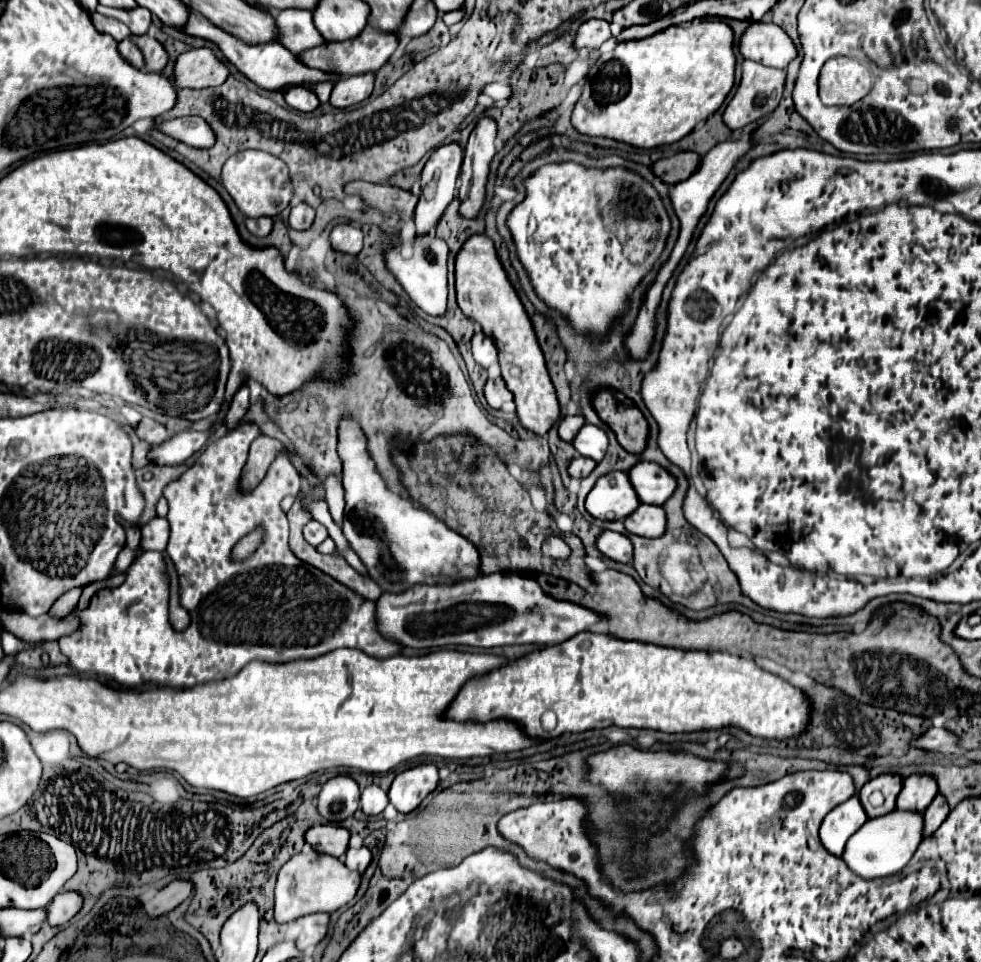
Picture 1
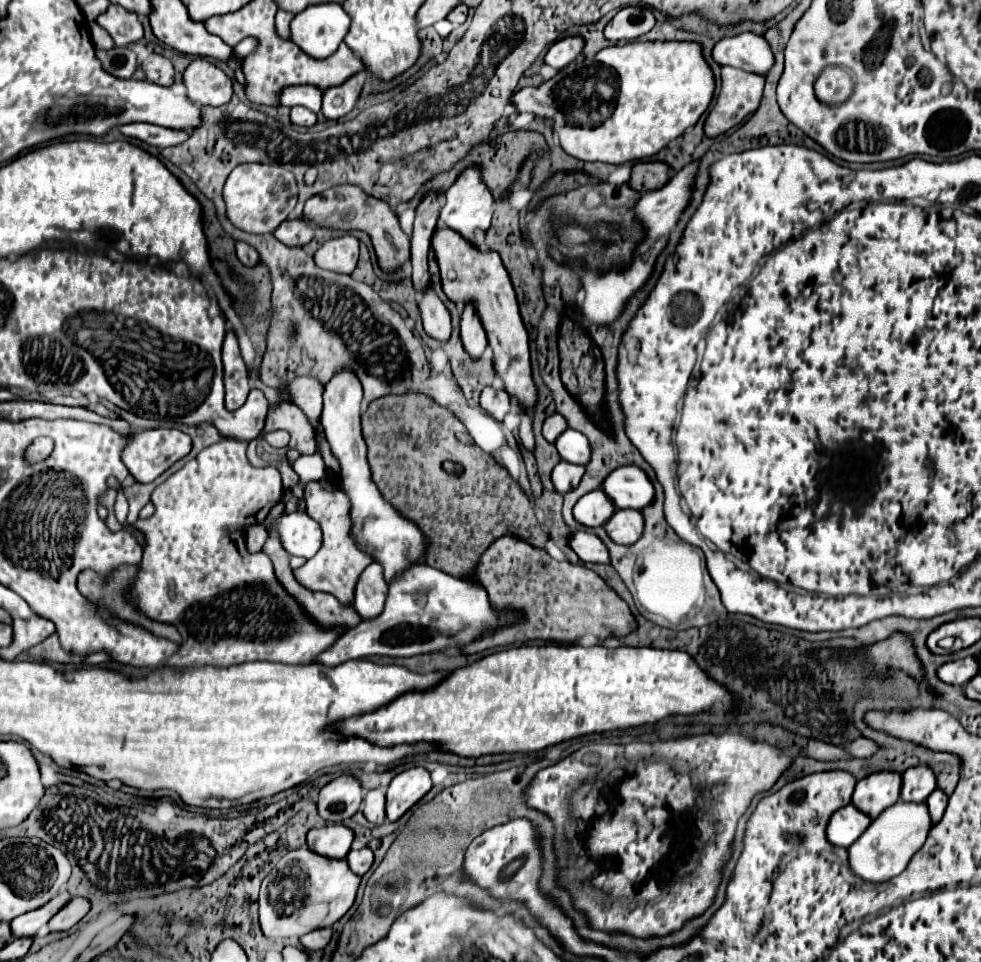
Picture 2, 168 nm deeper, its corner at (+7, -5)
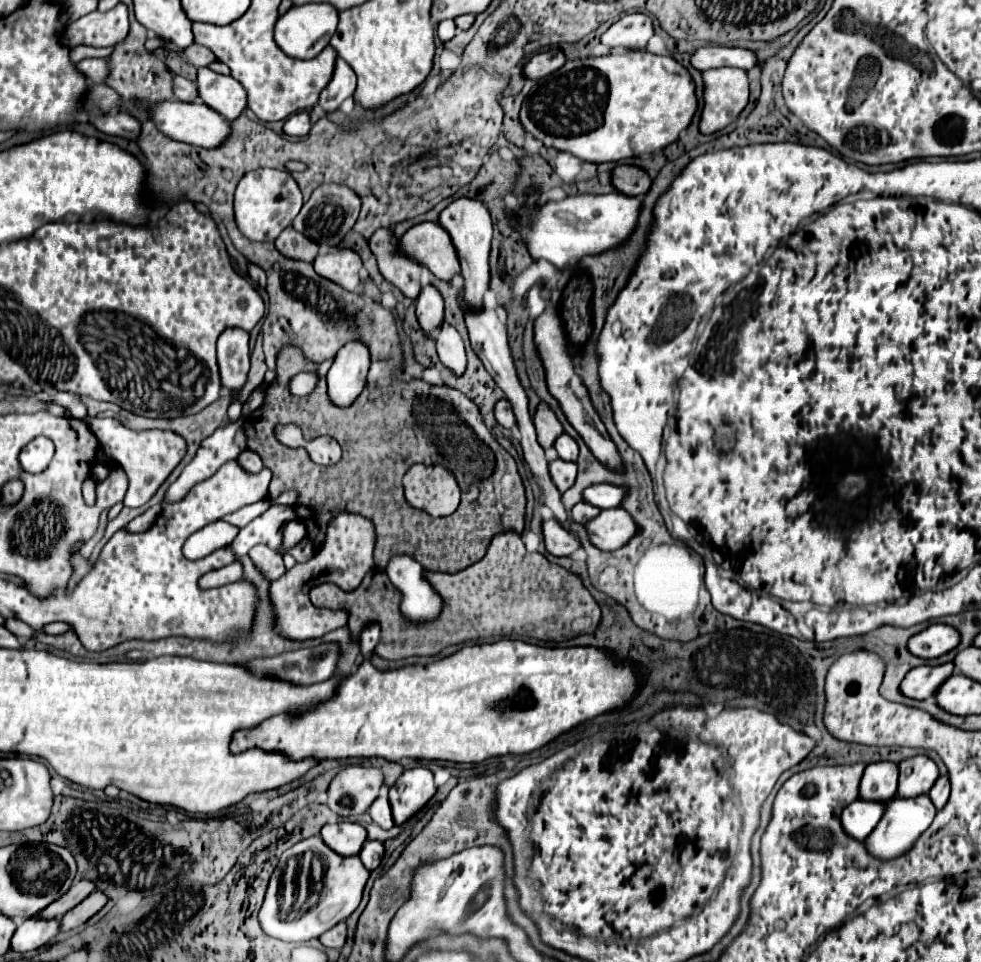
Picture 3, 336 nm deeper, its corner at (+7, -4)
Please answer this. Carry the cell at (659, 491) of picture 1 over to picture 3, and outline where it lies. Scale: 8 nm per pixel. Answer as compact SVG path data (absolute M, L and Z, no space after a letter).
M600 483L590 485L584 491L584 501L600 507L600 509L614 509L622 505L622 499L626 499L626 489L612 483Z

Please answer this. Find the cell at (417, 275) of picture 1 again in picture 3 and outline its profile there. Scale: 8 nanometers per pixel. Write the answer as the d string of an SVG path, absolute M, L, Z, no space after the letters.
M442 323L442 327L438 327L438 331L434 331L432 337L436 341L440 361L448 369L452 369L456 375L460 375L466 369L466 353L464 353L464 343L458 331L448 323Z

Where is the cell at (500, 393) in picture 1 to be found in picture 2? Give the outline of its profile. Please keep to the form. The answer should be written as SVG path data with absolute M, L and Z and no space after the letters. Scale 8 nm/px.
M486 388L486 392L482 392L480 396L480 406L494 416L496 420L504 420L504 416L510 412L510 394L504 390L494 390L494 388Z

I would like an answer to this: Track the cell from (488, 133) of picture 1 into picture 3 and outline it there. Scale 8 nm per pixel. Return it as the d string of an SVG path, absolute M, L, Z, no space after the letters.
M460 197L460 199L452 201L440 213L440 225L450 233L452 243L454 243L458 257L460 257L466 307L470 307L470 311L480 311L482 309L482 297L490 287L490 267L488 267L488 253L490 253L490 241L492 241L490 211L482 201L476 201L470 197Z

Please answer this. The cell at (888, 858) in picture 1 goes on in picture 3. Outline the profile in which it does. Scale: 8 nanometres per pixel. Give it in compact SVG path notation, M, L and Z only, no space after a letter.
M918 795L912 799L894 797L886 805L886 811L884 811L878 827L874 827L874 831L870 833L870 839L864 839L866 851L878 861L892 861L896 857L902 857L904 853L910 851L910 847L914 847L918 837L930 827L934 815L936 815L936 809L928 795Z

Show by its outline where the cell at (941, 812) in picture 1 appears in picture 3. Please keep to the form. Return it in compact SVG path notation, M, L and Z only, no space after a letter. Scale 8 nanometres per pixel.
M940 777L940 779L934 783L934 787L930 789L928 795L930 795L934 807L936 807L936 809L942 809L942 807L946 805L946 801L948 801L948 795L950 795L950 781L948 781L948 777Z

